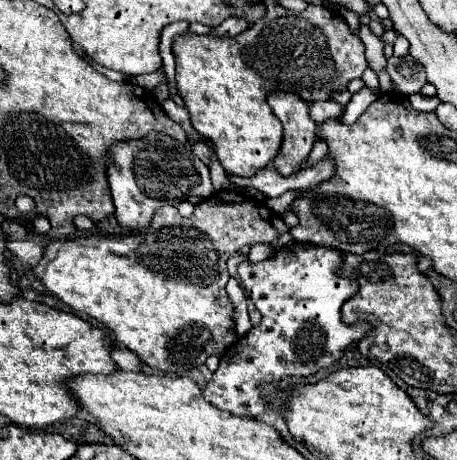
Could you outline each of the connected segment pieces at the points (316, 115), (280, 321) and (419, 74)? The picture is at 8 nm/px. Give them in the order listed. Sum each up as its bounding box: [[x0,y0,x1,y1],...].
[[311,100,345,126],[203,242,373,418],[387,56,427,96]]

